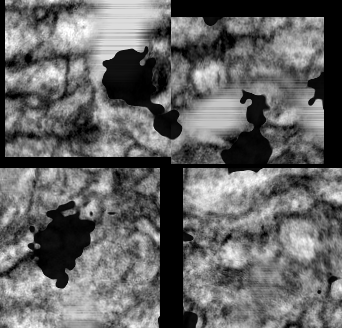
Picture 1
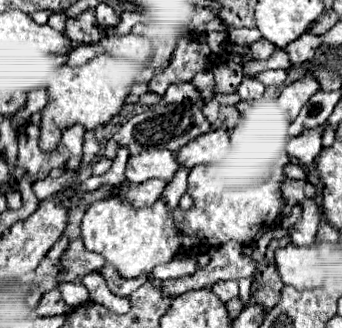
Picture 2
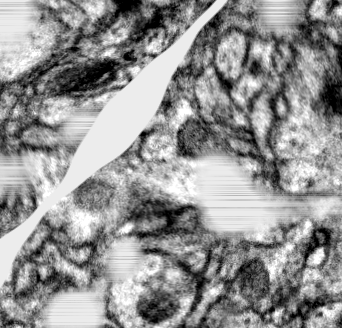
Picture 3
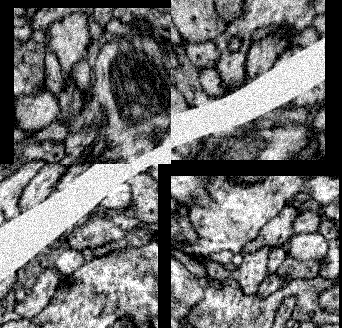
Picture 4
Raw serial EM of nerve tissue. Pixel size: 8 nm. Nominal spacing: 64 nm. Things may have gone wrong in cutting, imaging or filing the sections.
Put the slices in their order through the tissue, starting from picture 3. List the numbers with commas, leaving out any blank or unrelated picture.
3, 2, 1, 4

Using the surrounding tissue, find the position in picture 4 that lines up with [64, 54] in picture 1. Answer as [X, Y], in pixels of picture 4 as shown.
[69, 72]

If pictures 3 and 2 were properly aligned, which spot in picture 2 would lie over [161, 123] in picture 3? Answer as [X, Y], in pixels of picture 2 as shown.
[215, 151]

